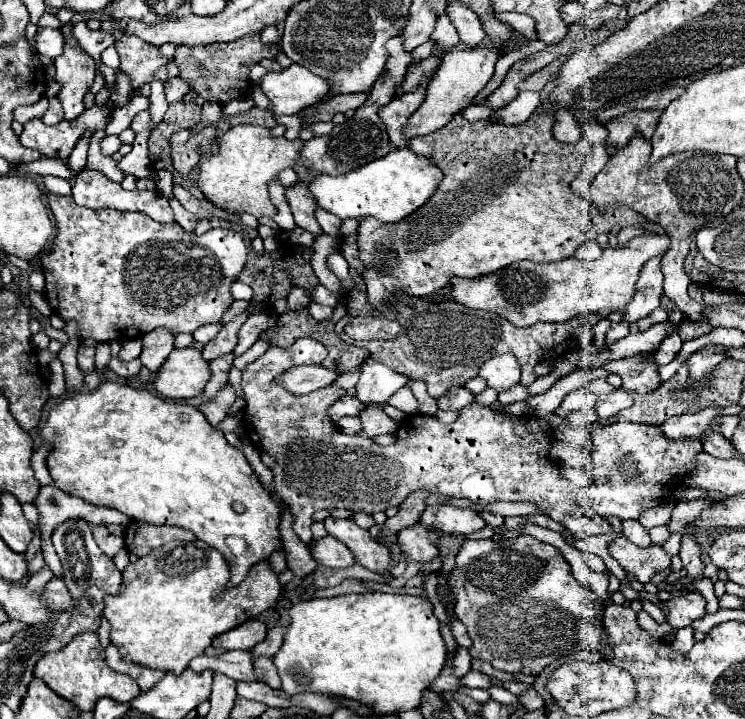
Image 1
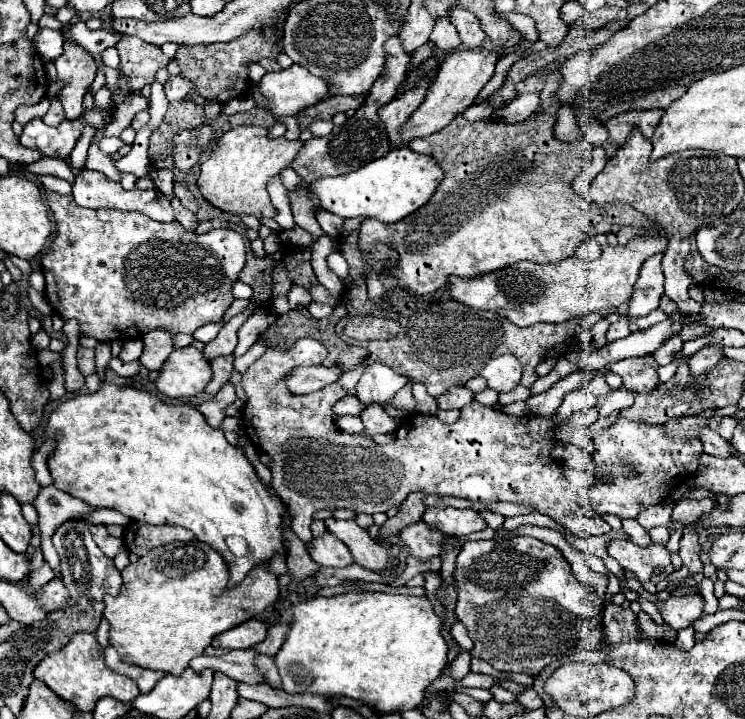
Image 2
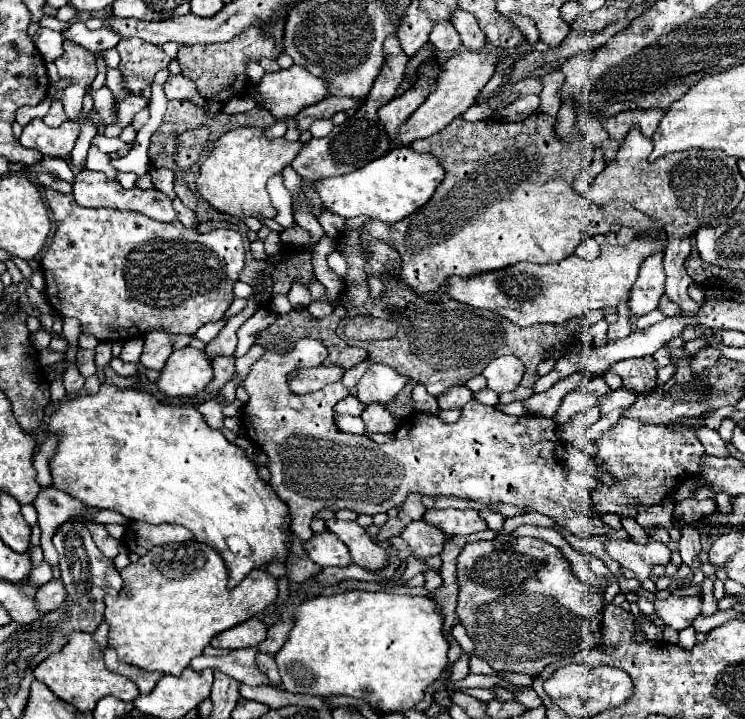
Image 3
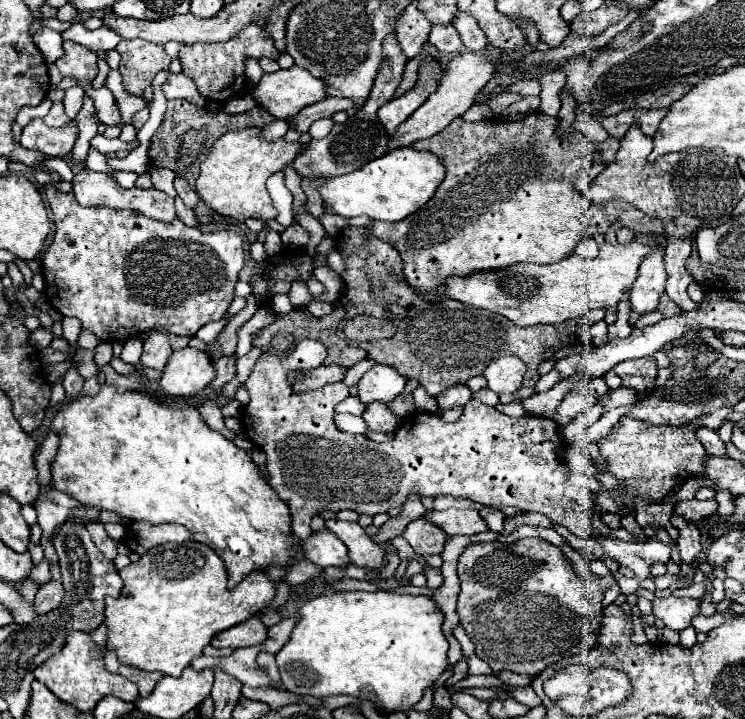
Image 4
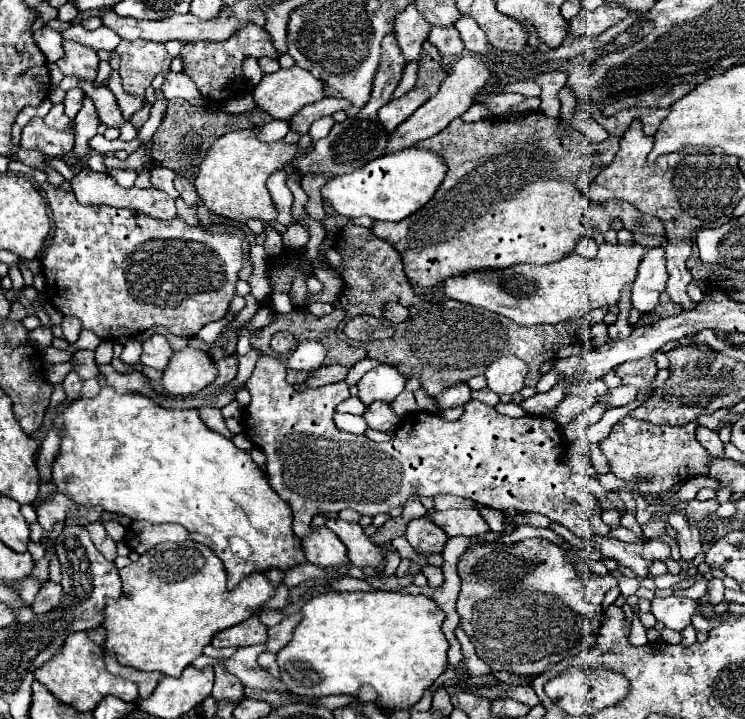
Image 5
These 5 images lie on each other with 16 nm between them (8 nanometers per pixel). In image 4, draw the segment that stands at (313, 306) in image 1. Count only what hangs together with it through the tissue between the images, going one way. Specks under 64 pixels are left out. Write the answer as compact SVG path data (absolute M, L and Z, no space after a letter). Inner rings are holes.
M312 301L308 306L308 311L317 318L324 317L333 311L333 305L320 301Z

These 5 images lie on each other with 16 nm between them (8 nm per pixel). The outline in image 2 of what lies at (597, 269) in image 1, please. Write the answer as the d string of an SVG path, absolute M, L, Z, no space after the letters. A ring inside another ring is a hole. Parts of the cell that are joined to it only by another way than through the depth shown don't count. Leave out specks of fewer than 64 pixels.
M636 236L626 246L604 244L600 258L592 262L570 256L556 264L516 262L504 270L480 274L476 278L452 276L448 280L448 292L456 302L496 312L516 326L532 326L536 322L560 324L584 312L616 310L620 304L628 302L640 264L648 256L664 252L666 246L666 236Z

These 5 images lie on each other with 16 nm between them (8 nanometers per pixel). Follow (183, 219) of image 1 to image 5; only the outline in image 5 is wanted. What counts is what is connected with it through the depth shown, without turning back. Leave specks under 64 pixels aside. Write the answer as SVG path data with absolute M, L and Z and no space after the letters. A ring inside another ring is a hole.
M177 198L175 204L178 206L178 214L180 214L184 220L188 220L188 224L198 224L198 214L196 214L198 204L188 206L188 204L185 204L181 198Z

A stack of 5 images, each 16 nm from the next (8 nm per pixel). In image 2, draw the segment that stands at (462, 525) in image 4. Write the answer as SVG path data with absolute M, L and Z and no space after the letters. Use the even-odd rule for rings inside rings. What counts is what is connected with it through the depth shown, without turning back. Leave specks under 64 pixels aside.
M426 508L422 520L448 536L468 536L472 532L484 530L486 522L478 516L476 510L458 510L458 508Z

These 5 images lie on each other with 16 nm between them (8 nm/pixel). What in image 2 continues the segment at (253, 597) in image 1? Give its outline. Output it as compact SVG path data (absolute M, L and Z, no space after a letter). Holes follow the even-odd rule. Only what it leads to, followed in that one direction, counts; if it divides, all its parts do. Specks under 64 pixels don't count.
M170 542L158 548L152 548L138 562L128 564L122 570L122 588L116 598L106 598L104 618L110 624L110 646L114 646L120 658L128 664L136 664L148 670L162 670L166 674L180 676L188 662L204 652L210 646L212 638L220 632L226 632L256 614L264 612L278 598L278 578L268 572L268 566L262 564L252 568L244 582L236 588L228 588L228 566L224 558L204 542Z

